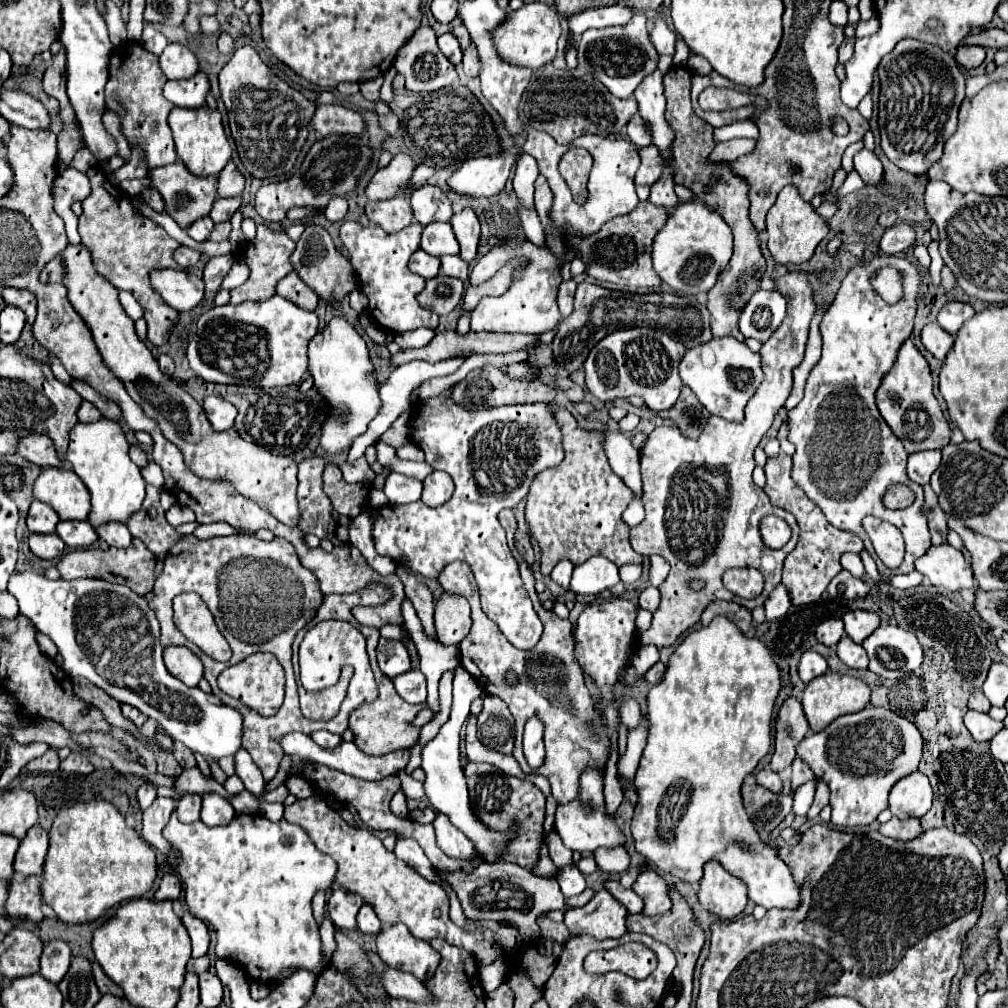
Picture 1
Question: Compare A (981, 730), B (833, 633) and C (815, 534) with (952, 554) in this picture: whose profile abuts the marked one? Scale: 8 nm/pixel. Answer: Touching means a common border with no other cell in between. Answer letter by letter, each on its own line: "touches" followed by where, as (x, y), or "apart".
A: apart
B: apart
C: apart

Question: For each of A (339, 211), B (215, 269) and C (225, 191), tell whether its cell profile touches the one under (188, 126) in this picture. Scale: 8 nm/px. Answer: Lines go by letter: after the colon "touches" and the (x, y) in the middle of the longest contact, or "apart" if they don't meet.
A: apart
B: apart
C: touches (224, 167)

